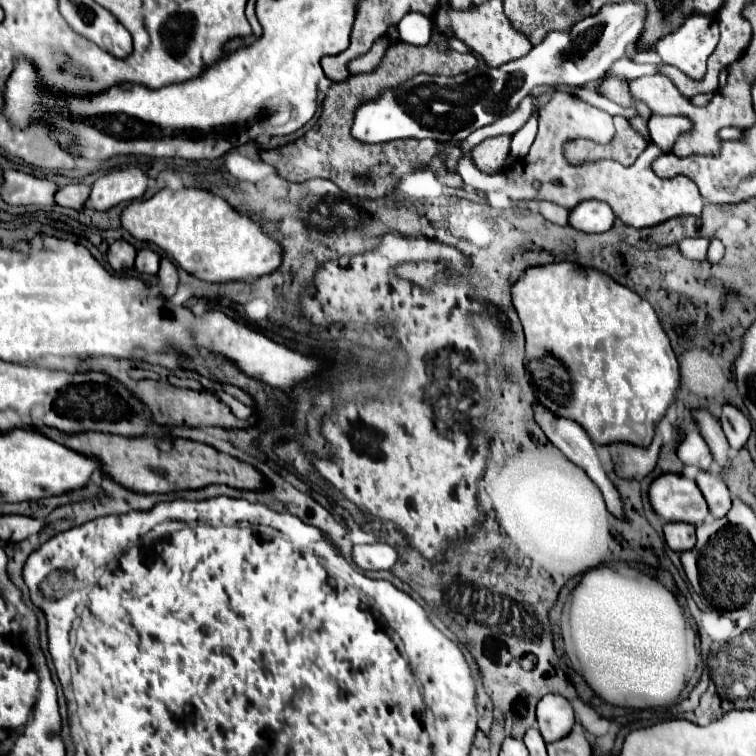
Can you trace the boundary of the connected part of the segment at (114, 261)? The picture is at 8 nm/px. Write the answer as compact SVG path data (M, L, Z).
M118 239L110 245L108 249L108 263L114 271L120 271L124 267L132 267L134 265L134 257L136 257L136 249L132 243Z

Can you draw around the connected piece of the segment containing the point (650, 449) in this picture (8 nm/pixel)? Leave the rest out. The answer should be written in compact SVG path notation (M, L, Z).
M656 427L654 441L650 445L632 445L632 443L610 443L610 455L614 469L620 477L626 479L642 479L656 467L658 451L662 445L660 429Z

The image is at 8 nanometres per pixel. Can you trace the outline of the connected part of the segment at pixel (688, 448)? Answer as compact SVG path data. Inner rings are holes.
M696 429L688 431L684 441L680 443L678 447L678 459L684 463L684 465L694 465L694 467L700 467L704 471L710 469L712 465L712 453L708 449L708 445L704 443L704 439L700 437L700 433Z

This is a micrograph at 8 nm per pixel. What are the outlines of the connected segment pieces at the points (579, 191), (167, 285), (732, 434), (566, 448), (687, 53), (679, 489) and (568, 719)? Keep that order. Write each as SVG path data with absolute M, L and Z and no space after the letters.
M558 93L548 105L544 105L538 111L538 135L534 139L534 145L526 157L514 161L512 169L484 173L476 167L476 163L472 161L472 149L476 147L476 143L480 143L480 129L476 129L460 145L460 151L464 153L458 159L456 171L466 183L466 187L484 191L484 193L504 191L514 201L540 199L540 201L552 201L552 203L572 209L584 199L600 199L612 207L616 217L620 217L624 223L632 227L652 227L672 217L700 215L702 205L704 205L702 195L688 177L676 175L670 179L662 179L654 173L652 161L664 155L664 151L656 147L654 143L648 145L648 149L630 167L624 167L614 161L570 165L562 155L562 145L570 139L585 138L600 144L607 144L612 140L615 132L612 115L608 115L606 111L586 101L574 99L570 93Z
M162 259L160 261L158 277L164 283L164 289L162 289L164 297L172 297L174 291L176 291L176 285L178 285L178 269L176 269L176 265L170 259Z
M726 403L722 407L722 429L724 429L724 435L730 443L730 447L734 451L738 451L746 445L748 435L752 431L752 425L750 425L748 417L738 407Z
M538 401L532 403L532 409L534 409L534 419L536 419L536 423L542 427L542 431L546 433L546 437L548 437L572 463L576 463L578 467L582 467L582 469L588 473L588 477L600 487L600 491L604 493L604 499L606 499L606 505L608 505L610 513L616 515L616 517L622 517L622 501L620 501L620 495L618 495L618 491L614 489L612 481L606 477L606 473L604 473L604 469L602 469L602 463L600 463L600 459L598 459L596 447L594 447L592 439L590 439L590 435L584 431L584 427L582 427L580 423L576 423L574 419L566 419L566 417L552 415L552 413L550 413L542 403L538 403Z
M694 13L694 15L688 15L676 31L664 35L664 37L658 39L656 43L644 47L642 51L656 51L664 63L678 67L678 69L680 69L684 75L688 75L690 79L700 81L700 79L704 79L704 75L706 75L706 61L708 61L708 57L712 55L712 51L716 49L718 39L720 39L720 31L718 31L718 21L716 21L716 17L714 17L714 15Z
M666 473L652 481L648 491L652 509L662 521L702 523L708 517L708 505L692 479L680 473Z
M562 695L542 697L538 703L538 709L536 709L536 717L538 717L540 735L544 737L546 743L562 739L574 727L572 705Z

